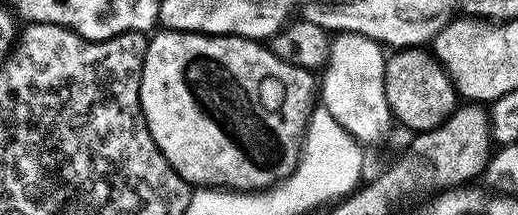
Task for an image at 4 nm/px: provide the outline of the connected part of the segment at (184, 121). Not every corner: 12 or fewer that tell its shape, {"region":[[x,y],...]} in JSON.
{"region":[[159,31],[140,107],[192,187],[303,154],[317,77],[248,37]]}

